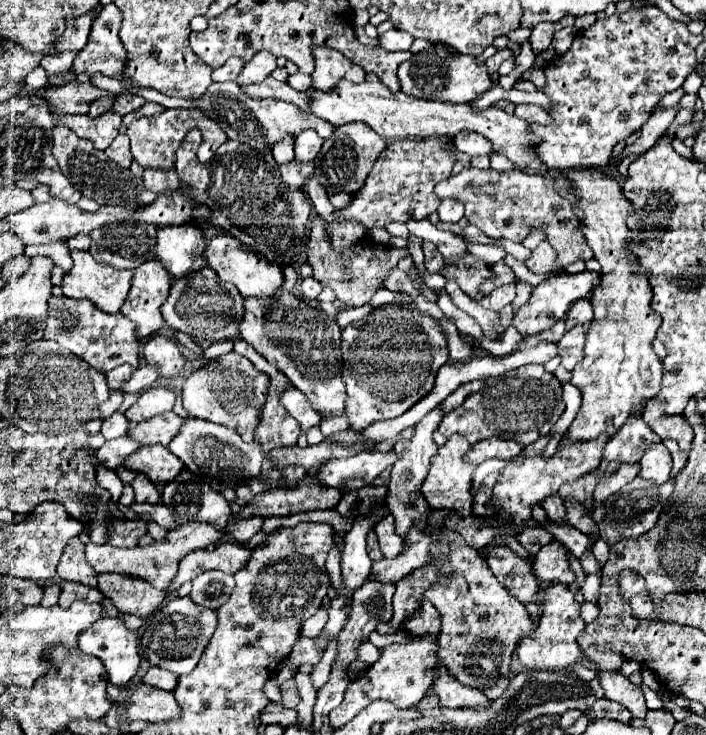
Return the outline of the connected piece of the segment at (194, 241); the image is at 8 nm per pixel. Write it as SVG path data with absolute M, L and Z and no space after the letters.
M198 224L160 228L156 236L156 256L172 278L182 278L208 266L204 248L206 238Z

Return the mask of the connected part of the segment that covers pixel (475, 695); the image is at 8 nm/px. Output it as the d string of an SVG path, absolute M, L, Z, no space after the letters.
M444 668L440 670L440 676L436 678L434 690L438 692L440 704L444 708L452 708L452 710L456 710L456 708L488 708L488 704L490 704L486 694L472 690L472 688L464 688Z

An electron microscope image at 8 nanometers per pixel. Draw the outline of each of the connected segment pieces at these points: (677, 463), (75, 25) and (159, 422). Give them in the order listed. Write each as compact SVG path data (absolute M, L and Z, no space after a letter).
M664 440L664 446L670 450L670 454L672 454L672 458L674 458L674 466L672 466L672 476L674 476L674 474L686 464L688 454L682 452L674 440Z
M86 12L84 16L78 16L78 18L68 20L66 30L64 30L64 36L60 36L60 40L56 40L56 52L54 54L60 54L64 50L80 52L84 48L84 44L88 42L92 20L94 20L94 14L92 12Z
M164 412L160 416L154 416L152 420L136 424L134 430L128 434L136 438L140 444L162 444L168 446L170 440L176 436L176 432L182 428L184 418L176 416L174 412Z

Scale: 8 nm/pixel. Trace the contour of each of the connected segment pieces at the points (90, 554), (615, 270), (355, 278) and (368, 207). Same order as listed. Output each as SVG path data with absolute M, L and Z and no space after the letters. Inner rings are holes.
M188 522L182 526L176 526L172 530L168 530L164 540L154 540L148 546L134 546L134 548L116 548L112 544L86 544L86 558L92 564L92 568L102 574L102 572L122 572L122 574L132 574L132 576L140 576L144 580L150 580L156 588L170 592L168 586L172 582L172 578L176 576L178 570L178 562L186 552L204 548L206 544L218 542L224 536L224 532L218 532L214 526L210 524L202 524L202 522Z
M566 170L564 176L574 182L576 196L570 200L578 204L574 212L584 222L582 232L602 266L600 284L592 292L594 320L586 336L586 356L572 372L572 384L582 390L582 406L562 442L574 444L596 440L600 434L614 436L632 416L634 406L644 404L660 392L662 362L650 346L660 326L660 316L650 306L652 286L648 272L644 272L636 254L628 250L628 246L636 244L626 224L628 214L634 210L632 204L624 198L618 182L604 172Z
M316 216L312 220L312 228L306 238L306 260L314 268L314 278L322 286L334 288L336 298L340 302L344 302L346 306L368 304L372 300L372 296L376 294L376 290L384 286L382 282L388 276L388 272L392 272L398 266L398 260L404 256L410 256L408 248L386 248L376 242L356 242L350 250L336 252L330 248L330 240L328 240L324 228L326 228L326 222L320 216ZM342 274L352 274L352 278L342 280Z
M430 136L428 140L394 140L380 152L372 172L368 174L360 192L352 196L348 206L338 208L334 218L344 222L358 222L366 230L386 228L392 222L406 224L408 220L424 220L436 212L440 198L434 194L434 186L452 174L456 156L450 152L452 138Z

